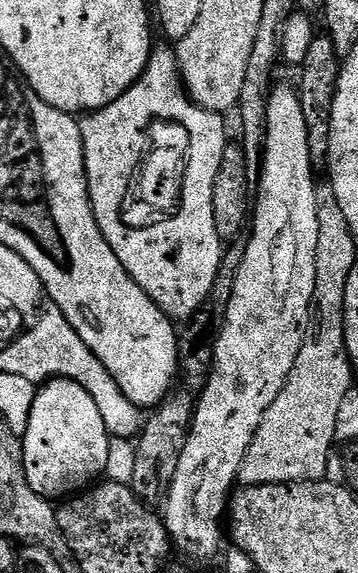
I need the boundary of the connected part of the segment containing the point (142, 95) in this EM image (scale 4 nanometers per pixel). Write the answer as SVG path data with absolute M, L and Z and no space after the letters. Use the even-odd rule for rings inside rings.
M153 47L148 68L140 75L138 82L130 86L123 103L117 102L100 109L98 116L101 120L97 128L95 115L88 114L80 120L86 174L94 185L92 207L96 209L96 221L104 231L106 242L110 242L110 250L118 254L118 262L126 266L130 278L134 278L134 282L138 282L138 286L142 286L142 290L146 290L146 294L173 321L184 322L207 302L220 273L222 241L212 219L214 182L218 178L218 166L222 166L226 147L225 117L221 113L199 108L188 95L184 80L180 77L180 68L176 64L176 53L171 47ZM123 103L129 104L129 108L123 108ZM156 116L172 118L180 124L158 128L178 128L182 130L180 136L190 132L194 140L194 169L188 174L185 209L179 219L165 224L164 230L130 230L120 224L117 208L124 194L128 174L133 164L136 164L140 149L144 149L144 141L150 134L150 118ZM120 119L124 119L121 124L116 121Z

